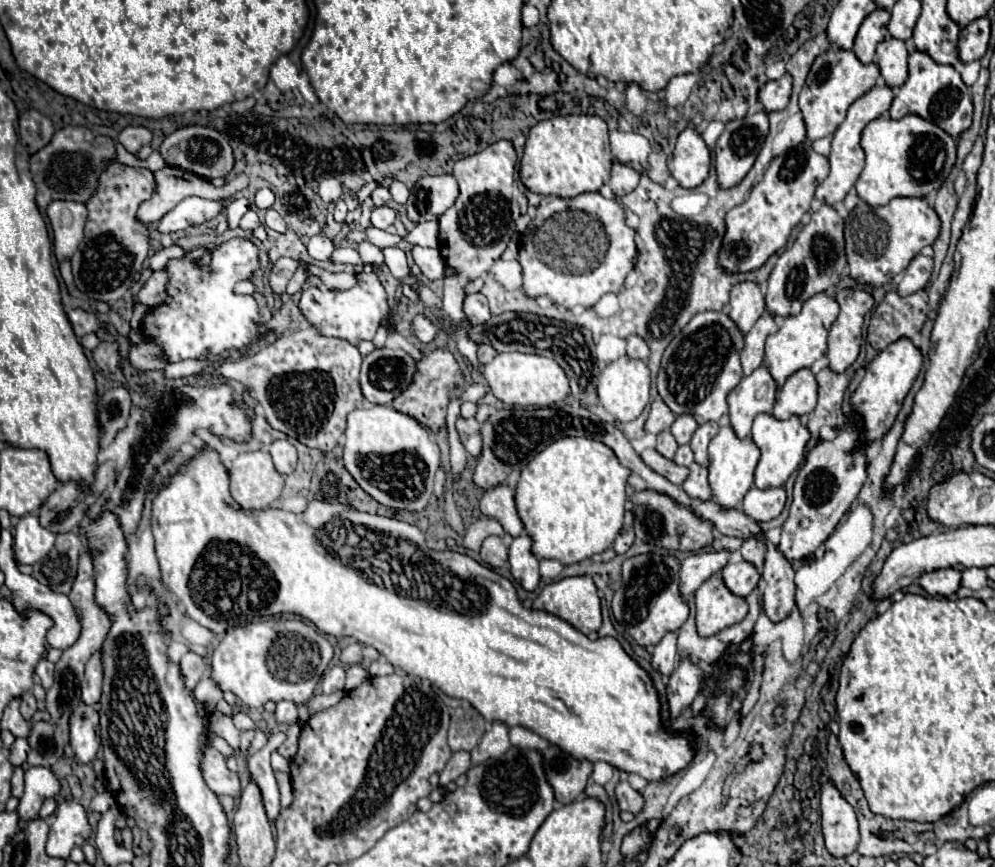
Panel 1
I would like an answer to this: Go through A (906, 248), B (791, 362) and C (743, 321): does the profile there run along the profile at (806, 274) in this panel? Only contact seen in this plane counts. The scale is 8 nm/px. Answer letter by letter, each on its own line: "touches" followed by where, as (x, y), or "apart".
A: touches (844, 243)
B: touches (801, 305)
C: touches (765, 299)

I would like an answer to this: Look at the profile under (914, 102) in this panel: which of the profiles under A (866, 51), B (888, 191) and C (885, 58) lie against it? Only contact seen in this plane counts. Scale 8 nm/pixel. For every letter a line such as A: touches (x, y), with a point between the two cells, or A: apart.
A: apart
B: touches (925, 120)
C: touches (907, 73)

